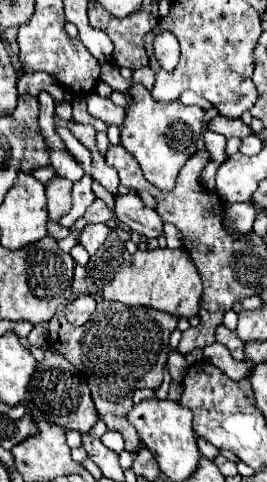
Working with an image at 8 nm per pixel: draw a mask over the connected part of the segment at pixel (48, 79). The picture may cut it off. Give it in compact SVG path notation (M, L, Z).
M30 73L22 75L18 81L18 93L37 97L40 92L48 92L55 102L65 101L62 86L48 73Z

